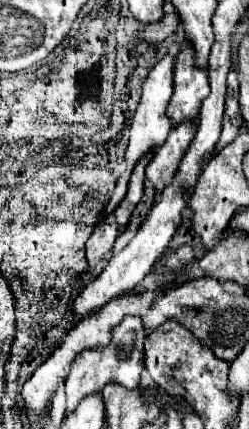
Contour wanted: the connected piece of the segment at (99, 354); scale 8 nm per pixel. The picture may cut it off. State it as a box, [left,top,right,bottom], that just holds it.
[65,317,147,413]

